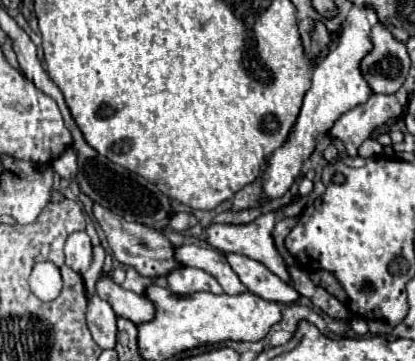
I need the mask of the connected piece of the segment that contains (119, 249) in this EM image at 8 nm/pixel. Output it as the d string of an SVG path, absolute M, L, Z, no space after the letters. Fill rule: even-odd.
M96 203L92 207L92 213L94 213L96 221L100 223L102 231L106 233L106 239L108 239L108 245L112 247L112 251L114 251L114 257L122 265L134 267L140 275L146 275L146 277L168 275L172 269L176 269L180 265L178 261L174 261L174 247L172 247L172 243L160 231L156 231L152 227L146 227L142 223L124 221L120 215L116 215L110 209L104 209L102 205L96 205Z

